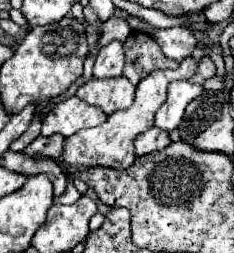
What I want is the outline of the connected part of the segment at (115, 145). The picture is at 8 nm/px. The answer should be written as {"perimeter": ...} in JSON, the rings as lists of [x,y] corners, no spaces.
{"perimeter":[[[185,57],[177,69],[155,69],[151,71],[145,79],[139,81],[135,101],[129,109],[119,109],[113,111],[105,123],[89,129],[81,129],[79,133],[71,135],[65,139],[65,151],[61,159],[69,167],[93,167],[93,165],[103,165],[103,167],[113,167],[113,169],[125,169],[135,161],[135,139],[139,133],[147,131],[153,127],[153,117],[159,111],[159,107],[165,103],[167,97],[167,85],[177,79],[191,79],[197,73],[199,63],[193,57]]]}

